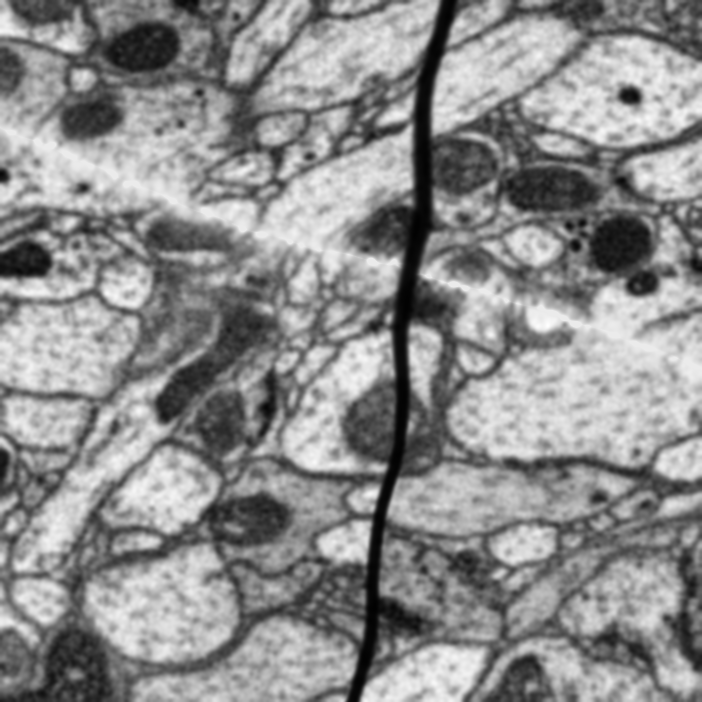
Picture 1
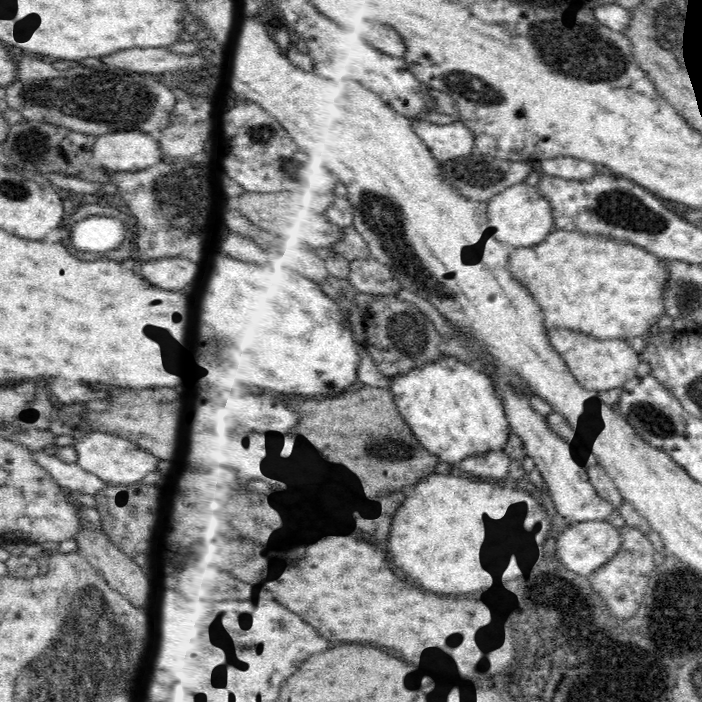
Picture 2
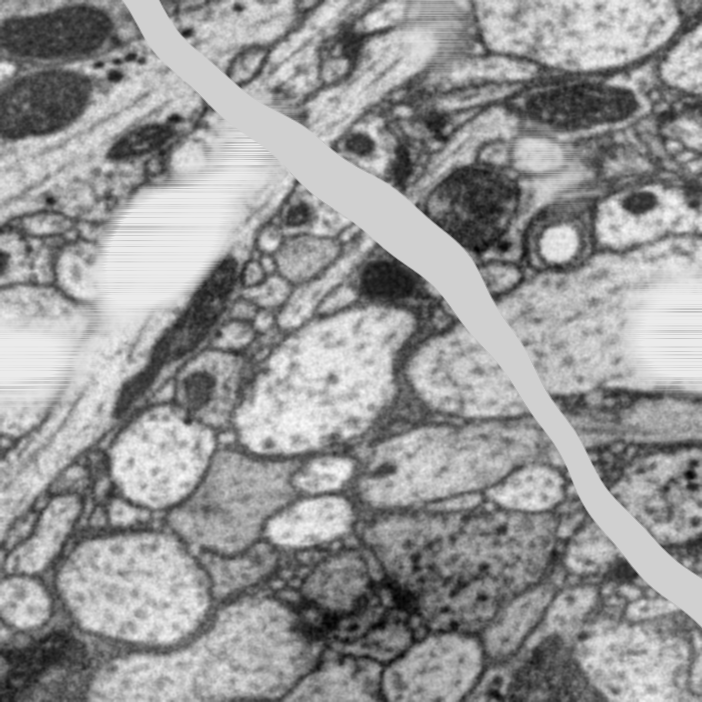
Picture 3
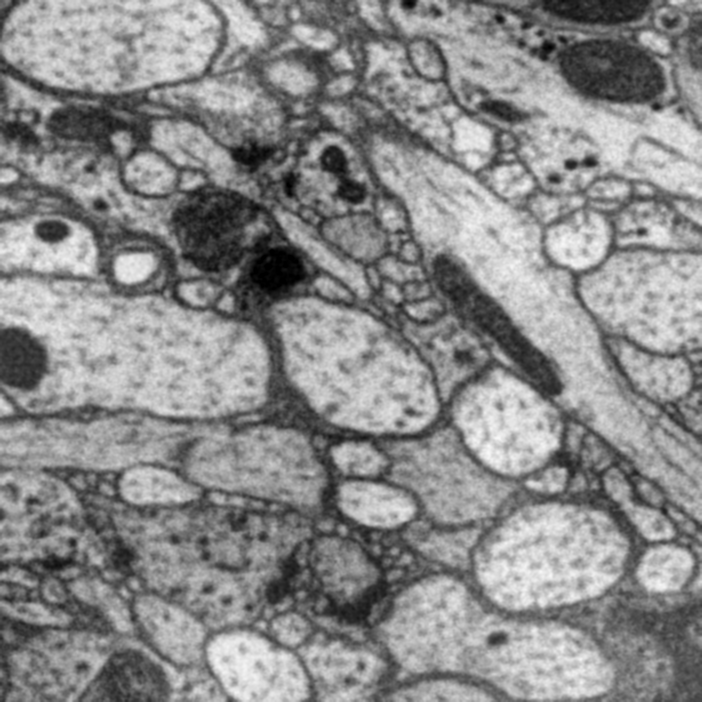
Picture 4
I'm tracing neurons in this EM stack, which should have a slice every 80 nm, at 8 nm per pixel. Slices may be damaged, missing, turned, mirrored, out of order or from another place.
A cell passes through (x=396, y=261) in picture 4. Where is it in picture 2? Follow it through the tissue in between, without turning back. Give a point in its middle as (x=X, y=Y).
(x=314, y=232)

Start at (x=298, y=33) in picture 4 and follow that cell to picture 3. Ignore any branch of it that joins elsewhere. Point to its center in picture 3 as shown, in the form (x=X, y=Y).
(x=392, y=11)

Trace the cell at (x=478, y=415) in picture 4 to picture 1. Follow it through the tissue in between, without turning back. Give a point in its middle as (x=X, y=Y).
(x=167, y=495)

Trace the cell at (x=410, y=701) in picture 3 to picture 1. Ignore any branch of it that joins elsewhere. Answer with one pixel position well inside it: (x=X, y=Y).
(x=410, y=695)

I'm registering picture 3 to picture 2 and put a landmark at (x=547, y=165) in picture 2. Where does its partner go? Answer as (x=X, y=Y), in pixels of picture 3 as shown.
(x=66, y=220)

